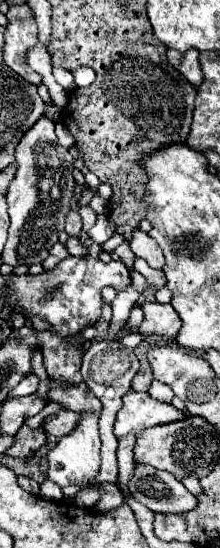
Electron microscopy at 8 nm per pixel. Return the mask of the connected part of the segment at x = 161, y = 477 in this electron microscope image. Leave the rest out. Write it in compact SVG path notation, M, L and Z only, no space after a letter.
M136 466L128 488L132 496L152 512L188 514L198 506L198 498L172 474L154 470L152 466Z

